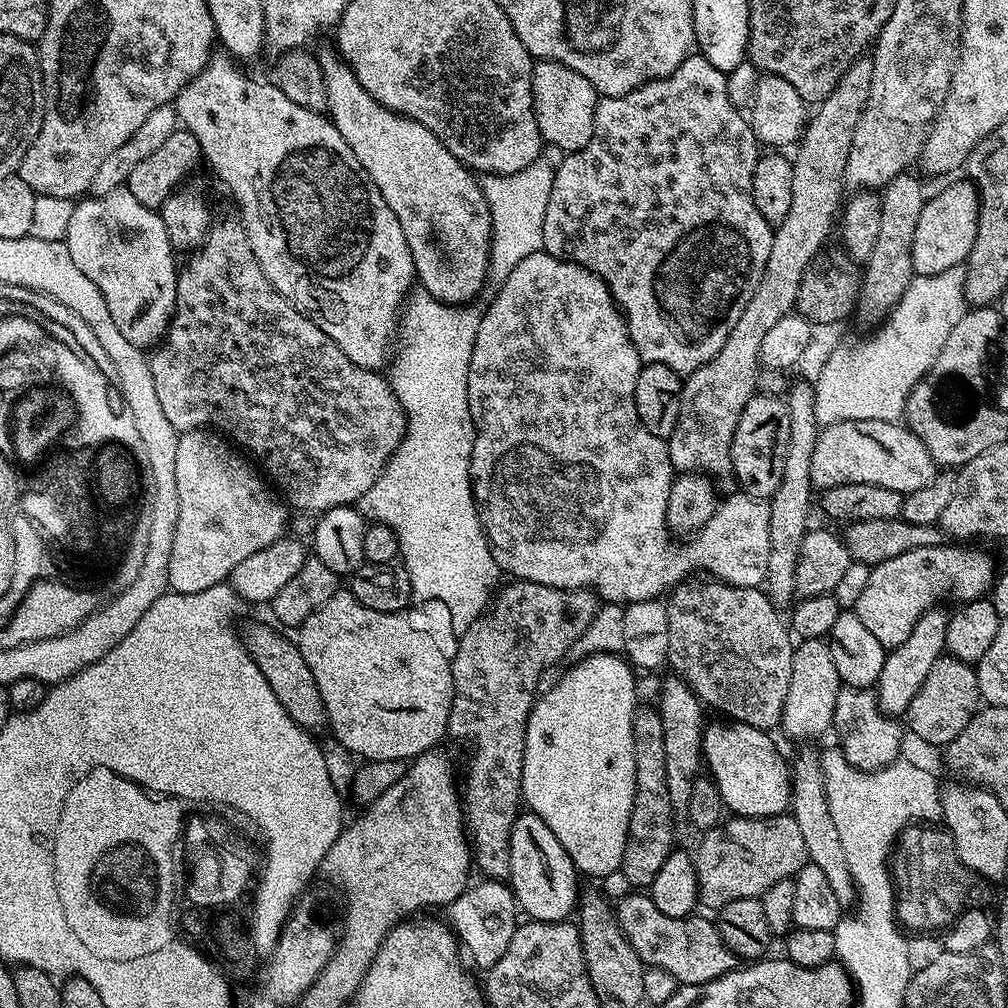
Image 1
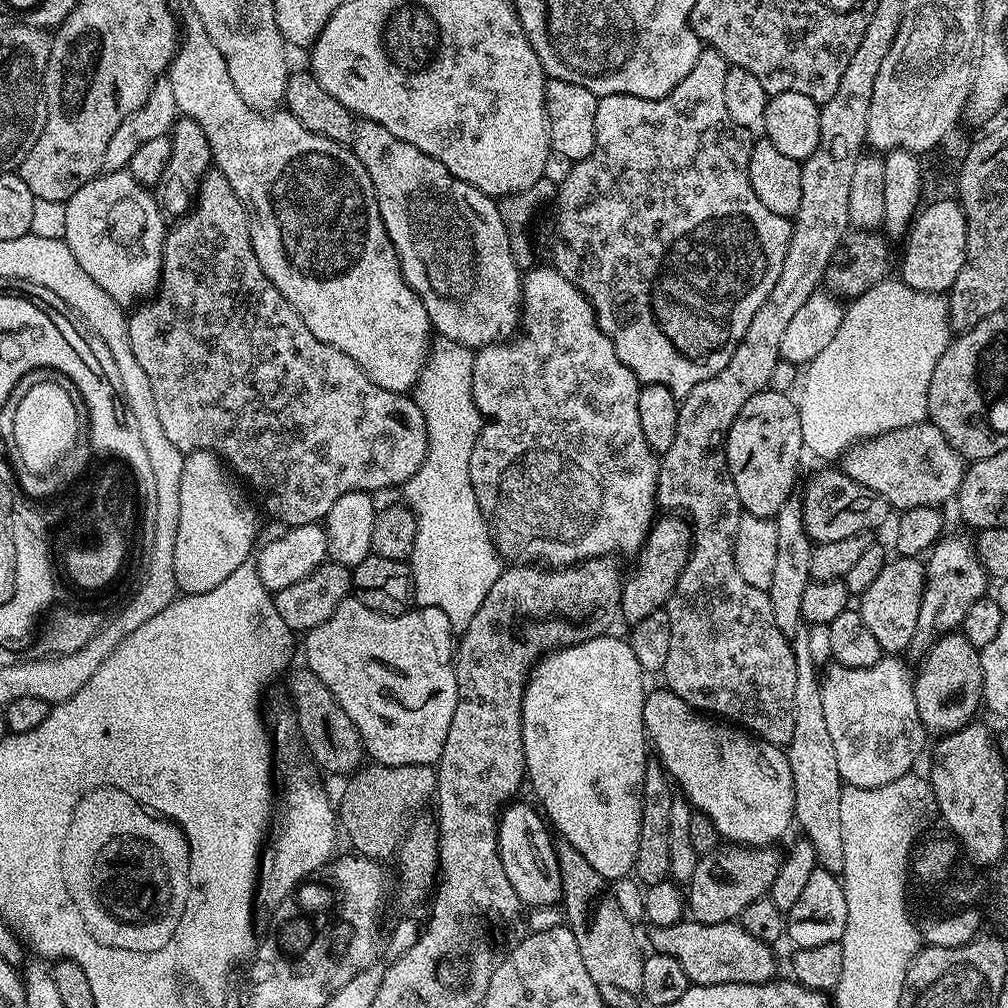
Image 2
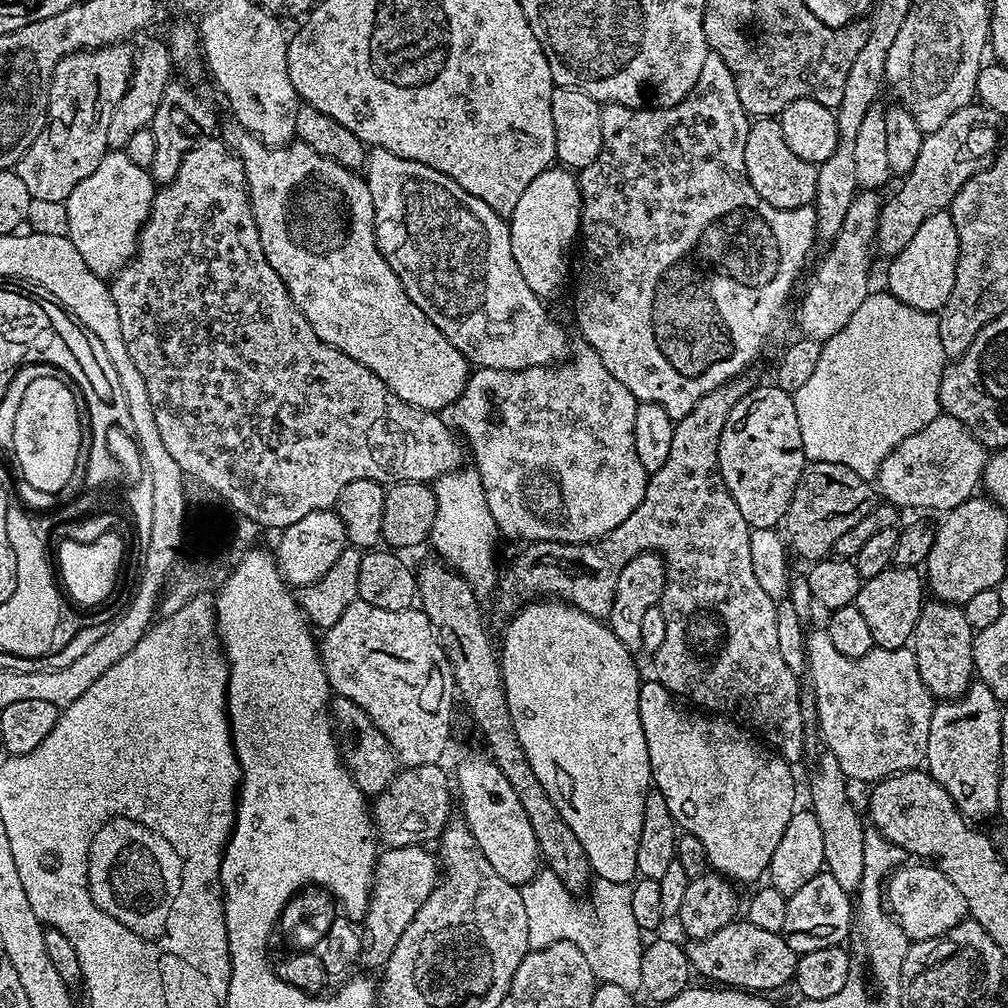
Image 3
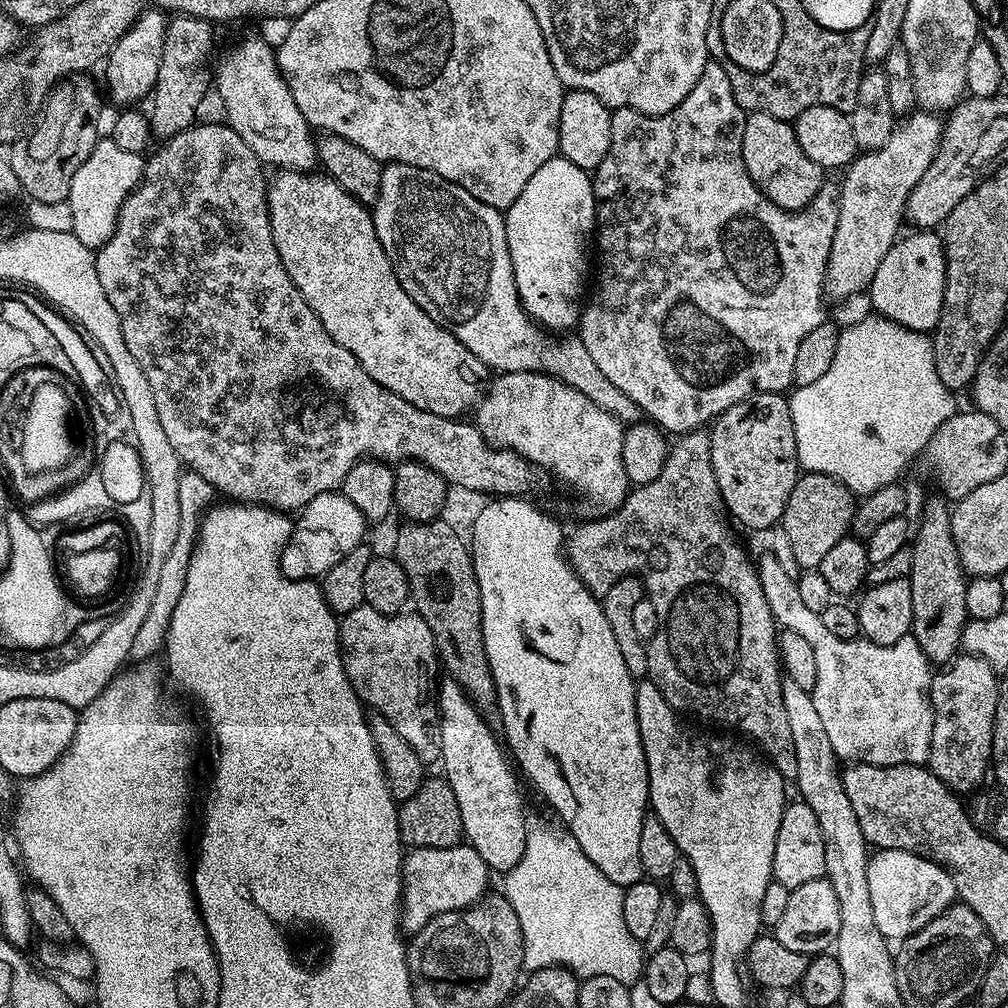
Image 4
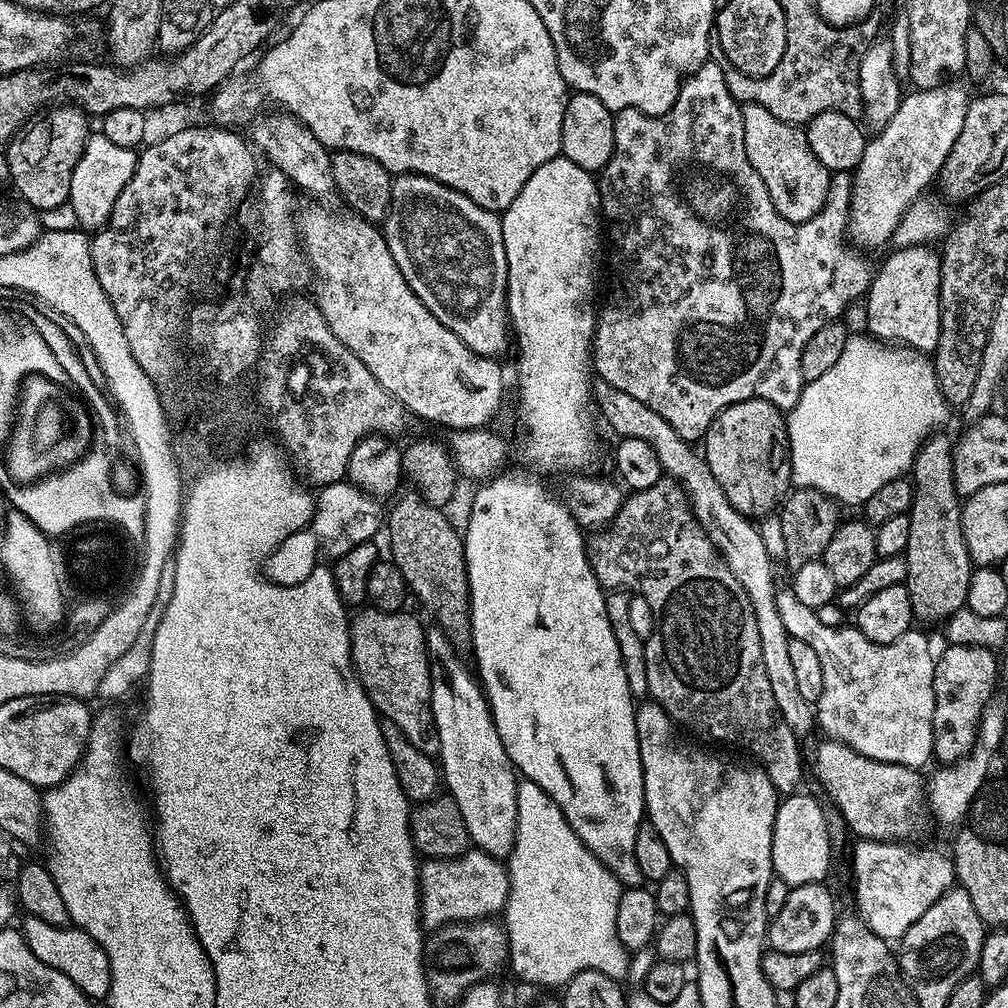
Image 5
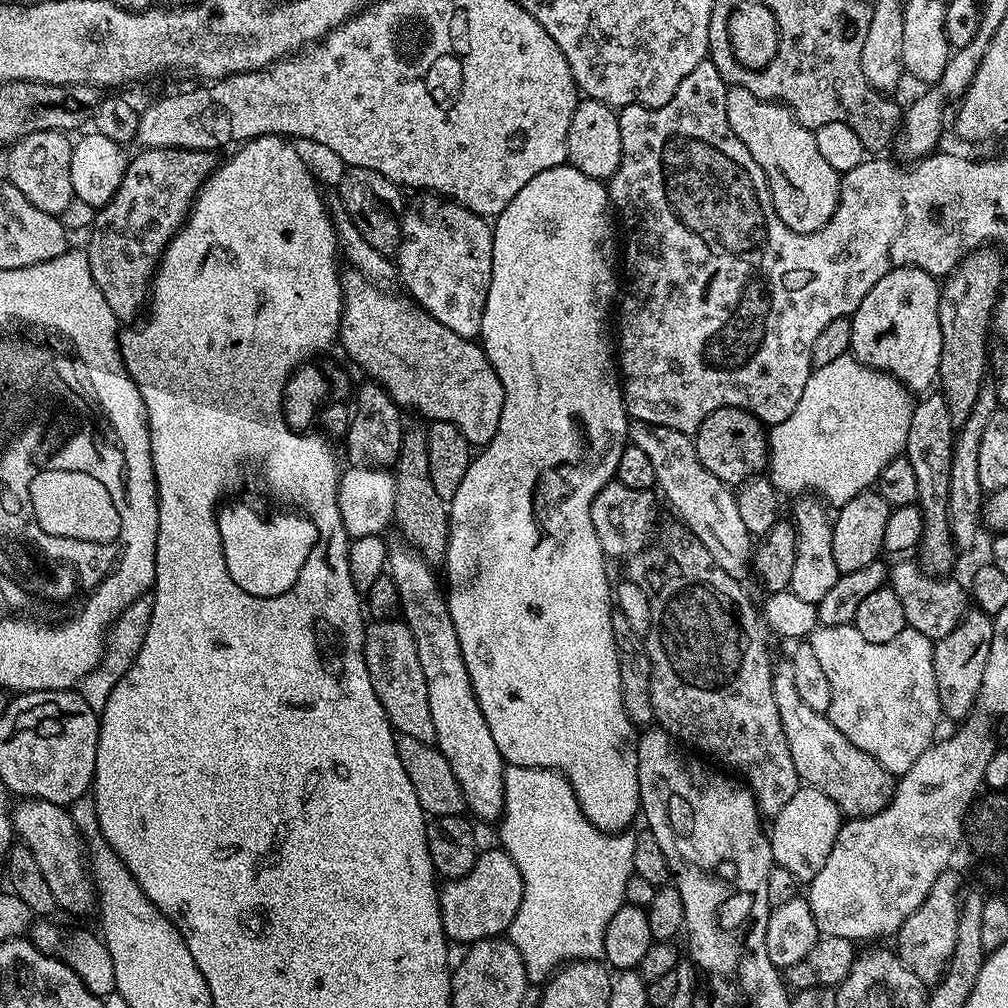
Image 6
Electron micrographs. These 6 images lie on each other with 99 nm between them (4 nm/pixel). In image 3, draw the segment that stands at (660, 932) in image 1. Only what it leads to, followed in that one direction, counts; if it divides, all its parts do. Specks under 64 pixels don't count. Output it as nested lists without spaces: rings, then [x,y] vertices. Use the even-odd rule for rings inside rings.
[[[733,922],[722,926],[722,930],[710,934],[710,938],[705,940],[688,940],[686,951],[693,973],[697,977],[705,976],[708,979],[705,981],[716,986],[738,988],[753,994],[772,994],[775,988],[780,988],[783,984],[791,985],[796,975],[798,953],[790,950],[790,946],[785,942],[783,935],[779,932],[762,930],[759,926],[747,922]]]

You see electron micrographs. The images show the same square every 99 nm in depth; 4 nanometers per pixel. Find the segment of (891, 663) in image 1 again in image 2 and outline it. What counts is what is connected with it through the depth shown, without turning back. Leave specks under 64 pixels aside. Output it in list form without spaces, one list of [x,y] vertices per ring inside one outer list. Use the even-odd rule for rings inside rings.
[[[951,534],[941,536],[926,556],[922,606],[918,610],[918,626],[914,626],[911,651],[923,654],[939,636],[959,629],[966,618],[966,610],[970,610],[974,602],[985,599],[987,592],[984,591],[988,584],[990,588],[990,577],[976,552],[973,537]]]

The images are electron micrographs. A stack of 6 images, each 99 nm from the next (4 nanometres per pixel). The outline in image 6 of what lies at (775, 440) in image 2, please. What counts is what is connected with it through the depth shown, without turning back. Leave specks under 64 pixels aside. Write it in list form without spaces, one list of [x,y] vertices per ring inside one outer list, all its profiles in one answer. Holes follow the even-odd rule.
[[[721,407],[708,415],[694,434],[694,442],[702,466],[726,485],[739,486],[767,467],[765,427],[755,415],[742,408]]]

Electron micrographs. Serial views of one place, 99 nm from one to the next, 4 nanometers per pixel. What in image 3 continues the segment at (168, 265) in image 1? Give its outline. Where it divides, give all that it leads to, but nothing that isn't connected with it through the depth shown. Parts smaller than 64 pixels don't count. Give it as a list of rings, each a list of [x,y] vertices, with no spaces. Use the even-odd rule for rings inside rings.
[[[123,150],[109,151],[107,156],[98,162],[98,170],[90,174],[90,178],[82,178],[78,186],[70,194],[65,203],[66,213],[69,215],[68,240],[74,242],[74,250],[82,254],[86,266],[94,270],[94,274],[101,278],[111,278],[129,263],[136,255],[136,243],[140,241],[140,231],[148,214],[152,210],[152,197],[156,195],[158,185],[152,178],[152,173],[147,168],[130,162],[130,158]]]

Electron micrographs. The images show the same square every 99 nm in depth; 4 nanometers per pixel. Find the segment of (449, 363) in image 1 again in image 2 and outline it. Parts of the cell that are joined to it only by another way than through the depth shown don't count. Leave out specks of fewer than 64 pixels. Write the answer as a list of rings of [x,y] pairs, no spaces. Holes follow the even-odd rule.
[[[445,338],[437,339],[431,345],[428,363],[421,370],[414,389],[416,405],[426,418],[428,453],[422,466],[418,466],[416,473],[402,485],[403,503],[411,508],[418,522],[418,534],[414,534],[414,550],[410,557],[412,577],[416,583],[415,603],[422,608],[442,610],[456,634],[470,626],[470,618],[478,614],[478,606],[482,606],[486,593],[490,591],[490,586],[494,586],[494,582],[498,582],[502,571],[502,557],[496,550],[496,543],[492,541],[492,533],[478,506],[478,498],[474,498],[474,486],[470,486],[470,454],[476,445],[482,423],[472,393],[473,366],[473,349]]]

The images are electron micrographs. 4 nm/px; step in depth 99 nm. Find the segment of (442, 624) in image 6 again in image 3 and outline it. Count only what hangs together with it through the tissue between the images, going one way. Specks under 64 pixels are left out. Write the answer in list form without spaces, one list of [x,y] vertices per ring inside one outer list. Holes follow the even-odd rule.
[[[468,752],[456,764],[454,788],[458,793],[458,808],[464,811],[462,818],[470,826],[476,845],[486,854],[486,862],[494,866],[498,878],[523,886],[542,868],[538,838],[530,826],[530,818],[526,818],[526,810],[522,810],[522,802],[518,802],[510,782],[506,782],[506,774],[480,752]]]

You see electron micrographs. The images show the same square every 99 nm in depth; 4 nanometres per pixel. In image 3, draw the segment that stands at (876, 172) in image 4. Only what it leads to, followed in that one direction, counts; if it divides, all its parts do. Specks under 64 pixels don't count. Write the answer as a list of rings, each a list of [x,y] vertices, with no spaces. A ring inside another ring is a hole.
[[[872,190],[857,191],[856,197],[850,202],[850,208],[846,210],[846,220],[842,222],[842,228],[838,234],[827,245],[828,253],[820,260],[820,265],[816,268],[816,273],[812,276],[812,281],[808,284],[808,289],[804,292],[804,301],[800,304],[800,328],[805,337],[809,340],[819,340],[821,342],[829,340],[850,318],[854,318],[854,310],[866,302],[870,294],[868,288],[868,271],[872,268],[872,256],[874,257],[874,241],[876,239],[876,227],[880,217],[881,197],[876,197],[877,193]]]

